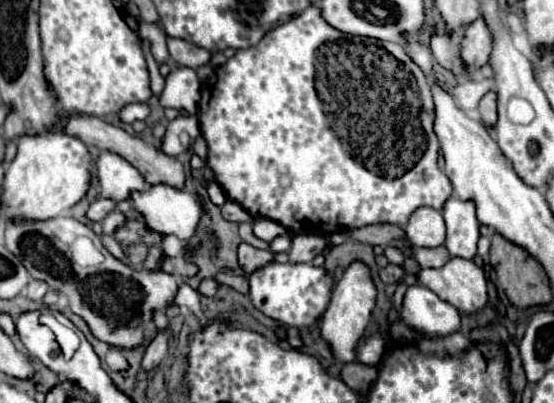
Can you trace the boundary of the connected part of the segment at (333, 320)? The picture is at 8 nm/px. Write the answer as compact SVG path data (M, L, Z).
M354 260L342 274L342 278L336 282L334 292L332 292L332 300L328 310L322 316L322 338L330 344L334 356L338 362L352 362L354 360L354 352L356 352L356 344L364 334L364 328L372 316L372 310L376 306L376 284L372 278L370 268L360 262Z

